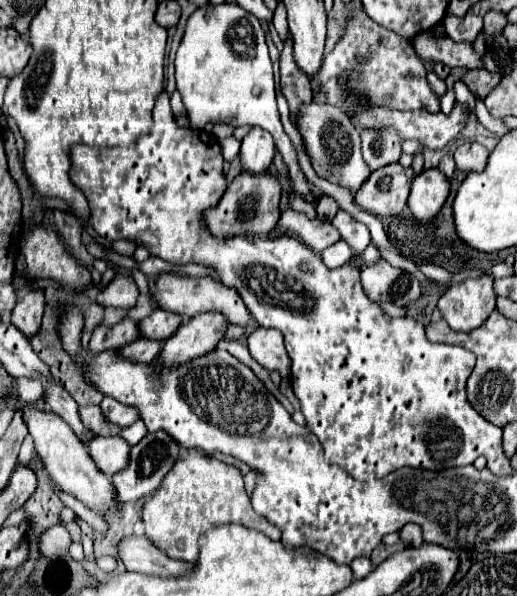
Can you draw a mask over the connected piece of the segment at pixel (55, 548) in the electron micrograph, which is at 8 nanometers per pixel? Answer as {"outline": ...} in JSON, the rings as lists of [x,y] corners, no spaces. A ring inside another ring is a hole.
{"outline":[[[55,525],[41,535],[39,549],[41,549],[41,555],[45,557],[67,555],[69,547],[71,547],[71,535],[63,525]]]}

